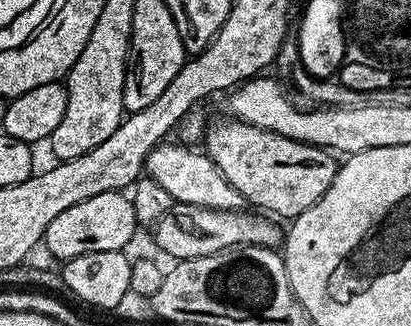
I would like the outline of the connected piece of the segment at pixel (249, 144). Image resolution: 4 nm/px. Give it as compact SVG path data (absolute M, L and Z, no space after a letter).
M225 119L205 129L204 151L247 205L278 218L293 218L308 210L308 206L315 204L328 186L332 186L339 161L327 149L245 124L242 120Z

